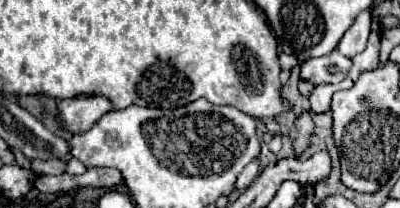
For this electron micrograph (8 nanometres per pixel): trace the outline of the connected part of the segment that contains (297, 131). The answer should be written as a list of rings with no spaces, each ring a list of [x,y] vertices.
[[[302,114],[302,116],[296,120],[296,124],[294,124],[292,132],[290,132],[290,136],[292,136],[292,146],[294,146],[296,156],[300,156],[300,154],[304,154],[304,152],[308,150],[312,134],[314,134],[314,122],[312,122],[310,114]]]

